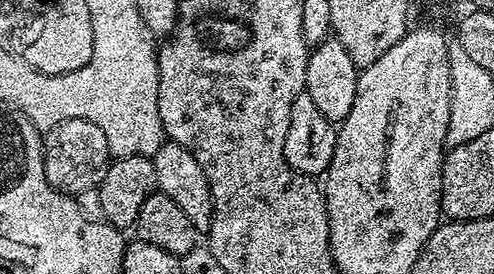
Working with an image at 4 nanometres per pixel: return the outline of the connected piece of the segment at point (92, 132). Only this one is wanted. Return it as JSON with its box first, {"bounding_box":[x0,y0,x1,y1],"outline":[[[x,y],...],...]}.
{"bounding_box":[42,119,112,195],"outline":[[[68,119],[49,130],[44,137],[42,154],[44,175],[50,186],[71,195],[97,189],[112,160],[112,150],[108,147],[106,133],[100,131],[96,123],[88,123],[88,119]]]}

